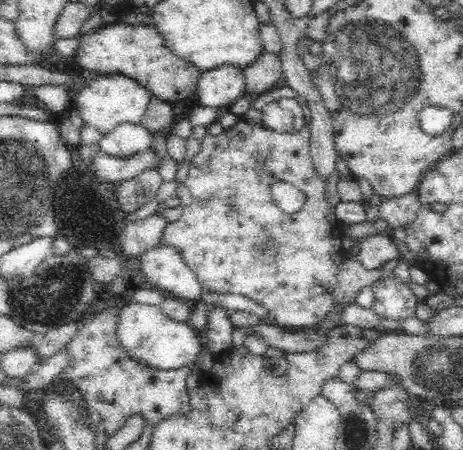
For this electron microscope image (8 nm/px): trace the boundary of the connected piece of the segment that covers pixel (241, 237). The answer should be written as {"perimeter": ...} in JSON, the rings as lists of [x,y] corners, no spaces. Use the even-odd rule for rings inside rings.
{"perimeter":[[[281,84],[255,96],[247,111],[237,115],[237,122],[219,135],[206,133],[199,152],[191,158],[186,180],[179,185],[181,215],[163,230],[162,244],[175,246],[184,263],[197,277],[201,289],[208,293],[233,293],[250,298],[264,307],[267,322],[278,327],[308,330],[318,325],[334,307],[334,292],[342,258],[344,223],[338,220],[335,208],[326,196],[326,179],[316,172],[310,152],[310,107],[306,99]],[[279,98],[292,98],[303,109],[304,126],[296,134],[280,134],[264,124],[262,108]],[[262,174],[293,184],[304,194],[304,204],[298,212],[285,213],[273,199],[268,188],[262,188]]]}

